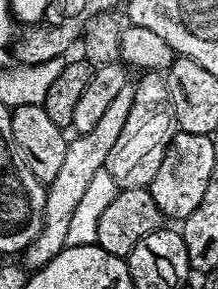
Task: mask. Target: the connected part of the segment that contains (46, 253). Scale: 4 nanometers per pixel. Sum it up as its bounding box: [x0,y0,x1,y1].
[23,84,134,271]

